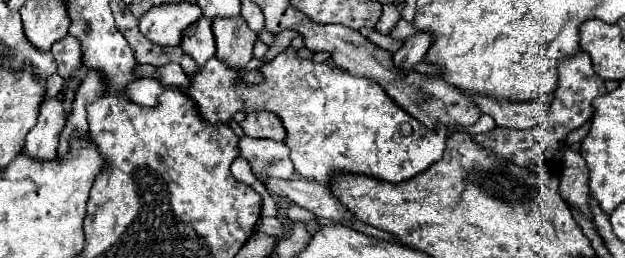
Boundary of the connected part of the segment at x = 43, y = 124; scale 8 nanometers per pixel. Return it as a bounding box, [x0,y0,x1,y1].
[24,90,68,158]

